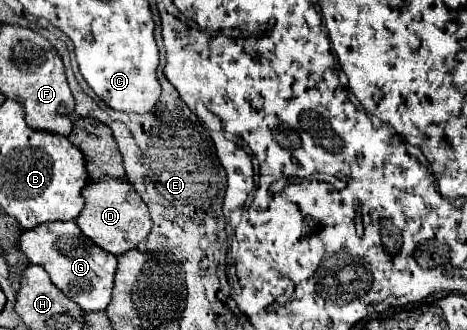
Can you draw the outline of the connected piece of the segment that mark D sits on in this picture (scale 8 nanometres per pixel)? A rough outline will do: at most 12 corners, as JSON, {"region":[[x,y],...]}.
{"region":[[103,177],[83,189],[79,229],[119,255],[153,227],[127,179]]}

